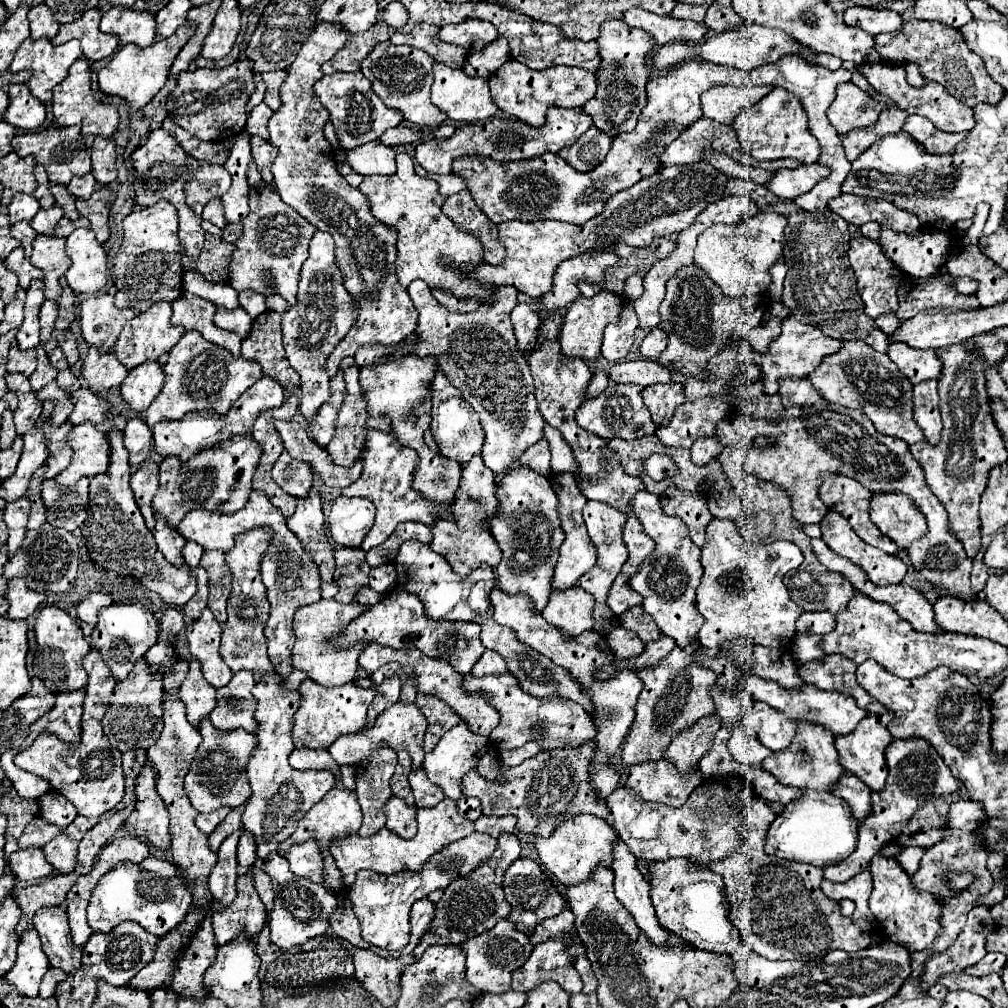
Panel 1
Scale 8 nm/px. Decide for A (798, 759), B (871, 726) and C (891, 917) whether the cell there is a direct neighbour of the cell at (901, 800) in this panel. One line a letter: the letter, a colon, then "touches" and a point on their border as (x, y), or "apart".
A: touches (851, 853)
B: touches (886, 767)
C: touches (871, 859)

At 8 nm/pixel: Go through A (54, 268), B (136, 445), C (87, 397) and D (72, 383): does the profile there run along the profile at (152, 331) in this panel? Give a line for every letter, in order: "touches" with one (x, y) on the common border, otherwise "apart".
A: apart
B: apart
C: apart
D: apart

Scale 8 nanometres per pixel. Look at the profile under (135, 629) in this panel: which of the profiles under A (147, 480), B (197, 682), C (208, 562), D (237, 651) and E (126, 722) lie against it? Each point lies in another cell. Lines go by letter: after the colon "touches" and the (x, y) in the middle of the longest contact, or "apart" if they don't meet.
A: apart
B: apart
C: apart
D: apart
E: touches (130, 670)

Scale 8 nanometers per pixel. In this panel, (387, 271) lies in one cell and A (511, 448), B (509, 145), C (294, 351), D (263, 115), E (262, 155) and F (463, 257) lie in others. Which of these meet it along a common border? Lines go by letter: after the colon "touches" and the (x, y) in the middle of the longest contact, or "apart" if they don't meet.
A: touches (414, 307)
B: apart
C: touches (346, 291)
D: touches (267, 126)
E: touches (274, 159)
F: touches (388, 227)

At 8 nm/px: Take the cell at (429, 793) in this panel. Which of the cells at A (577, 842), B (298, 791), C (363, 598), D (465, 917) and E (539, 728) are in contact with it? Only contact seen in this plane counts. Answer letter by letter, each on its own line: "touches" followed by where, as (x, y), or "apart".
A: apart
B: apart
C: apart
D: apart
E: apart

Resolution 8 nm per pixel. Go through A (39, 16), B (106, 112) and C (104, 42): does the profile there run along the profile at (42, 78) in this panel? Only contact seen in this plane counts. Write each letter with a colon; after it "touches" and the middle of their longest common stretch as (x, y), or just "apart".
A: touches (40, 38)
B: touches (64, 78)
C: touches (68, 41)

